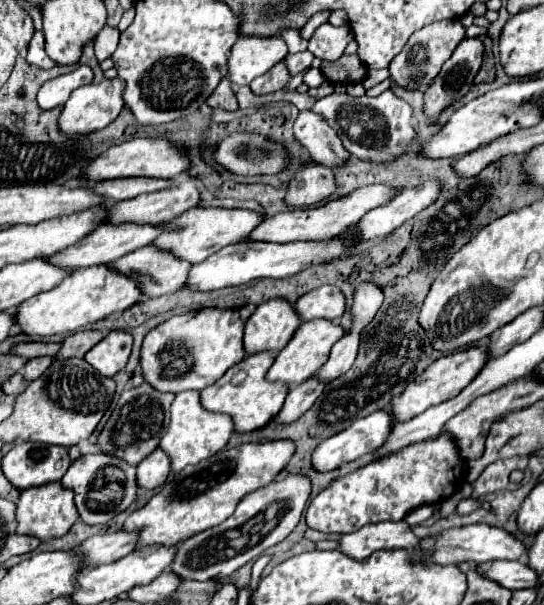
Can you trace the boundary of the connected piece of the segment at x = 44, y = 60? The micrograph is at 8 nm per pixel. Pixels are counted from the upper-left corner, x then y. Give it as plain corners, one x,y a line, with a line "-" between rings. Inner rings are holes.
37,31
29,43
29,51
27,51
27,63
29,65
35,65
39,69
51,69
55,67
53,61
49,59
49,55
45,53
45,39
43,39
43,33

